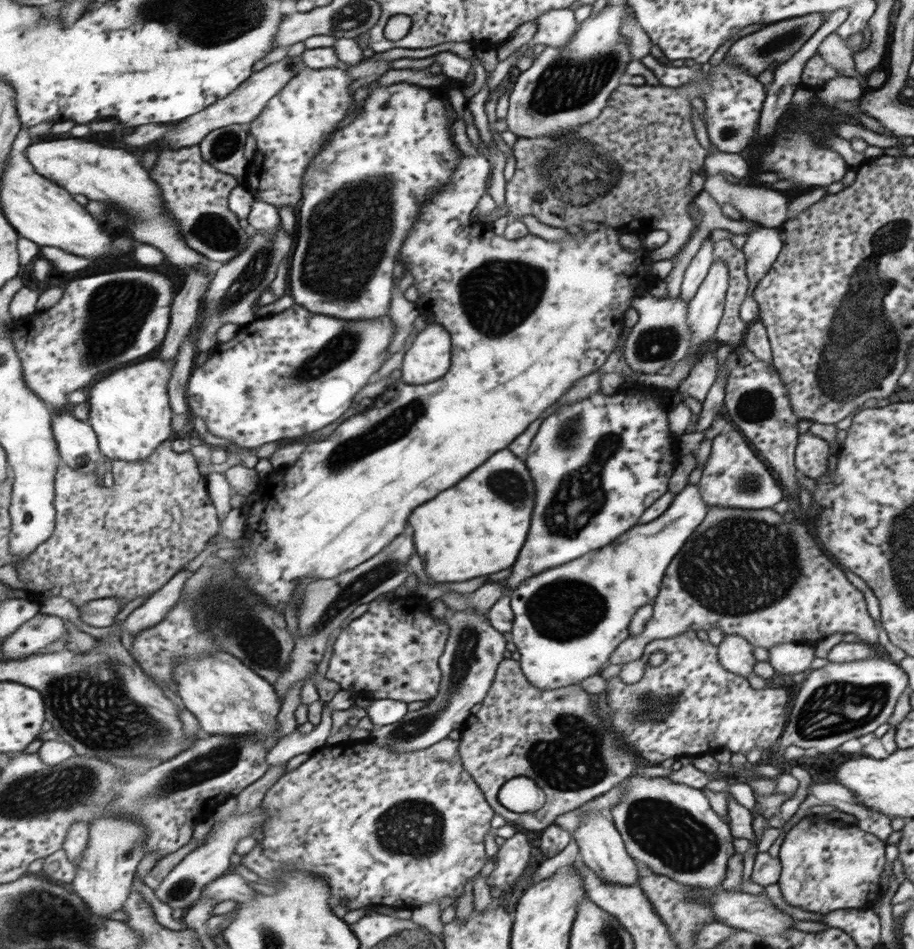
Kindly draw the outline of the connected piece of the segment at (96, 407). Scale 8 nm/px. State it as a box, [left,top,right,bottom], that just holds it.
[87,358,177,462]

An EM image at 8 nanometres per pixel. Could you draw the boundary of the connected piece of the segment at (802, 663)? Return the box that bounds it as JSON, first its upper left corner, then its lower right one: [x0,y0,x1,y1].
[768,642,814,678]

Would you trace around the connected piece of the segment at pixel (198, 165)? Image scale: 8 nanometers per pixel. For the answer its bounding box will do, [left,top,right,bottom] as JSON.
[149,144,253,264]

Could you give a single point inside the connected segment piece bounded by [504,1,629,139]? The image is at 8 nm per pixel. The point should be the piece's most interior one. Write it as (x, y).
(564, 88)

